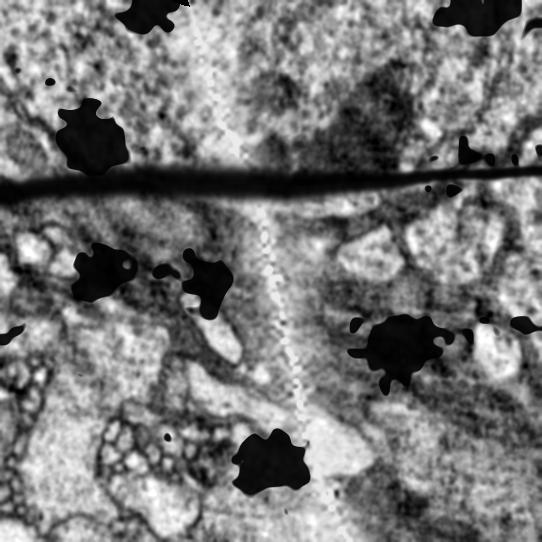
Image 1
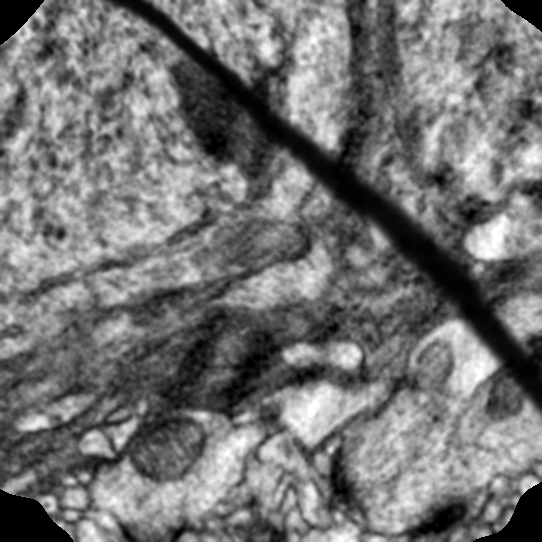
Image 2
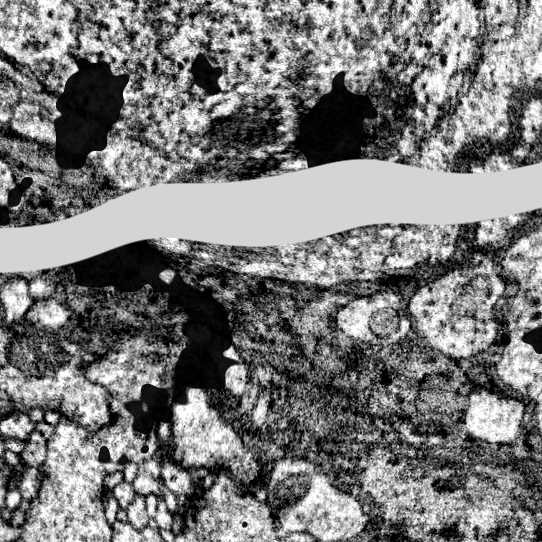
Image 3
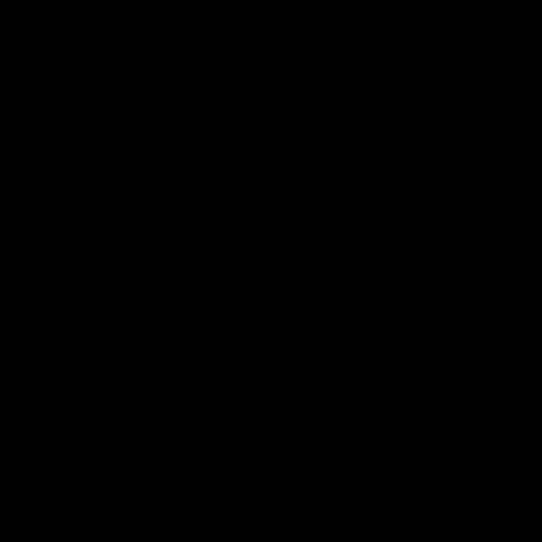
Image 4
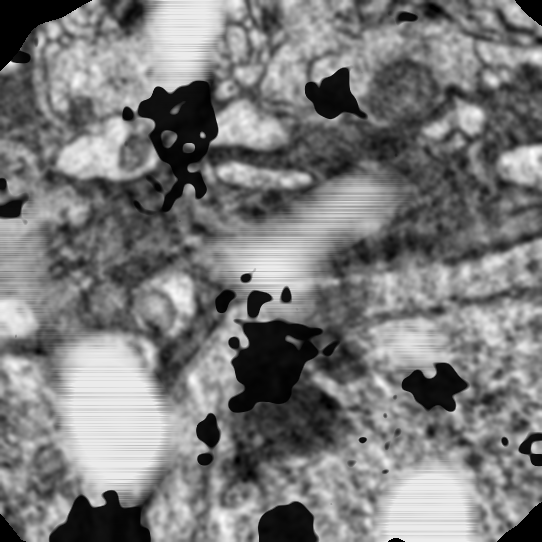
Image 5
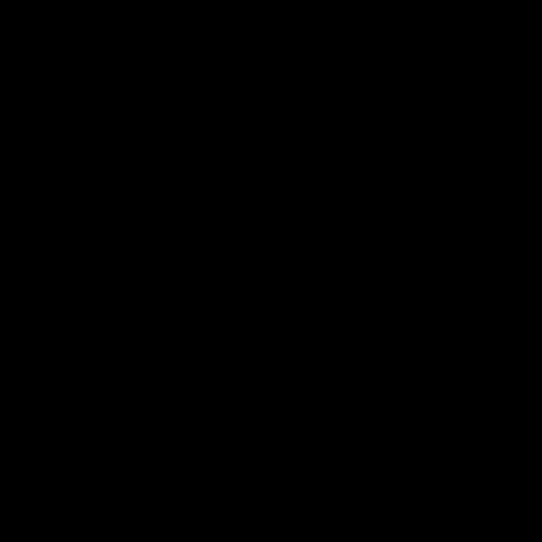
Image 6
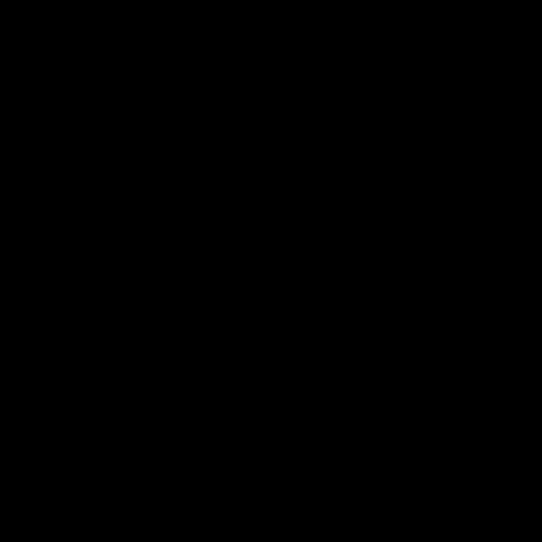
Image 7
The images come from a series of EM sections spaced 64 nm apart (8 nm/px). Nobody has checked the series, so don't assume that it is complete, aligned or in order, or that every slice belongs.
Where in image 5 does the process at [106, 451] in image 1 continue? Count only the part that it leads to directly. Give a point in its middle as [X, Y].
[258, 16]

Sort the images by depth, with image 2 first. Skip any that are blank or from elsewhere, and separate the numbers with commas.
2, 5, 3, 1

